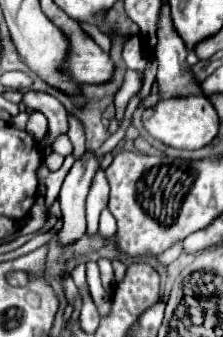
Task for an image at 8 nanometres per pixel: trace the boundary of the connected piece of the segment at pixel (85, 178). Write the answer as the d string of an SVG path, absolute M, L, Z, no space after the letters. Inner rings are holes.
M86 152L82 160L74 162L60 190L60 208L64 226L58 234L58 246L66 248L80 240L86 232L86 196L90 182L98 170L98 160L92 152Z

